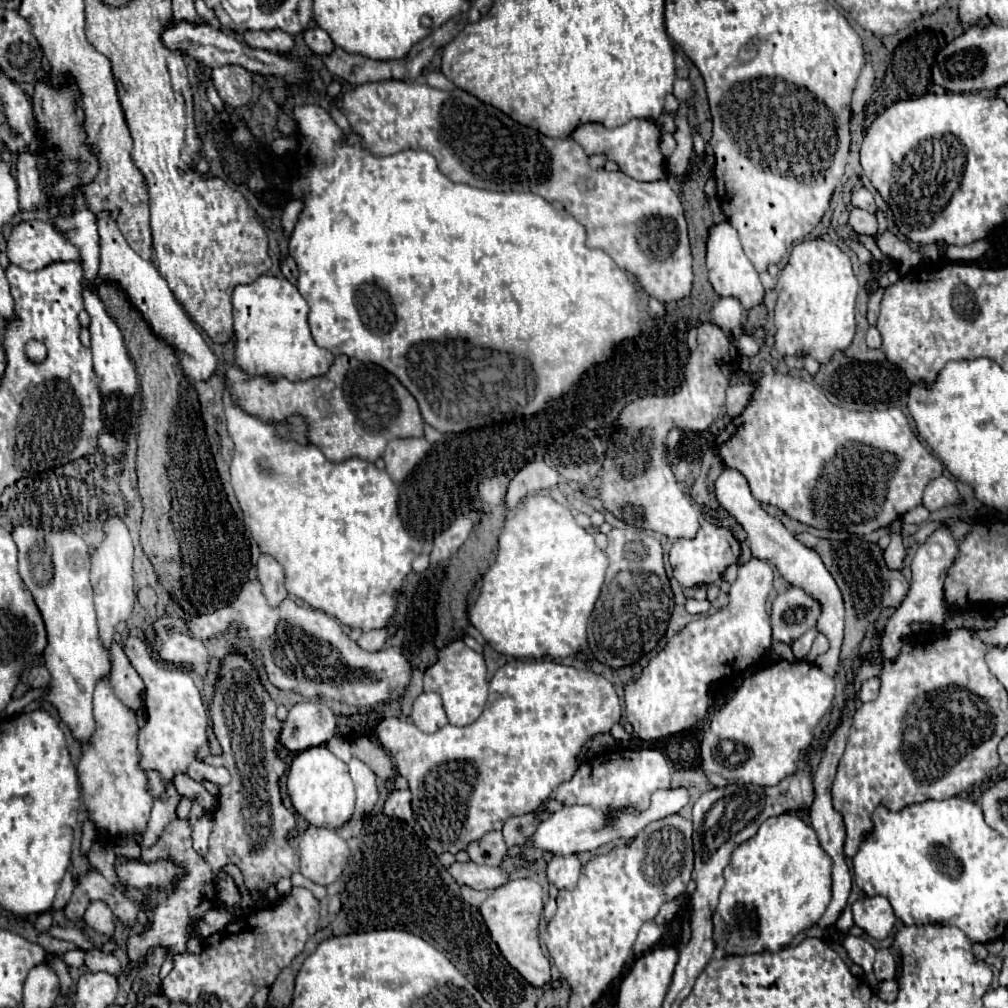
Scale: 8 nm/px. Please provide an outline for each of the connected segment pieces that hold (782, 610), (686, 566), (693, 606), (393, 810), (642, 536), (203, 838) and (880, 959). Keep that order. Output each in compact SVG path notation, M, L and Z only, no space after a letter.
M791 586L787 592L779 594L771 606L773 644L793 644L809 628L815 626L819 614L819 604L809 598L801 588Z
M703 524L693 540L679 538L673 542L669 552L669 562L673 566L673 576L681 586L693 588L701 584L715 584L721 580L727 566L735 564L740 555L740 543L726 528L717 528L713 524Z
M689 598L687 600L687 612L689 614L707 614L709 612L709 600L703 600L703 602L697 602L695 598Z
M395 790L387 798L383 812L387 816L393 816L393 818L399 818L399 820L411 820L413 818L413 812L411 812L411 792L409 790Z
M613 528L607 534L607 538L609 538L609 544L605 554L609 558L609 570L605 576L605 586L601 590L601 596L589 618L587 638L589 638L589 648L595 660L611 668L621 668L625 664L637 662L665 634L671 618L671 610L673 610L673 592L663 566L663 548L657 538L635 528Z
M203 814L195 824L193 824L193 846L195 850L203 856L205 850L207 850L207 840L209 840L209 834L213 830L213 822L211 822L211 814Z
M877 950L875 956L875 978L879 982L895 978L895 960L889 950Z

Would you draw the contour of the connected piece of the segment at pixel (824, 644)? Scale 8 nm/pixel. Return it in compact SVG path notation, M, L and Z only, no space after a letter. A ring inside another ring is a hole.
M819 634L819 636L815 638L815 642L813 642L811 652L805 656L805 660L807 660L807 662L815 662L815 658L817 658L819 654L825 654L827 650L829 650L829 640L827 640L823 634Z

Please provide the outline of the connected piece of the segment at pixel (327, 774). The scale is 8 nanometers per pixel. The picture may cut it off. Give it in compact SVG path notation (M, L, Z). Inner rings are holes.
M315 746L297 754L289 768L287 792L291 796L293 808L317 828L335 830L355 812L355 786L349 776L349 768L327 746Z

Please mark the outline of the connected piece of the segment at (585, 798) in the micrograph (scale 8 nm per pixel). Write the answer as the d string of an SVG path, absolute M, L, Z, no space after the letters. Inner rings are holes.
M621 750L579 766L575 776L557 788L557 800L567 806L587 804L597 810L605 810L609 806L633 806L637 810L645 810L649 806L651 794L659 788L669 788L669 782L671 766L659 750Z

